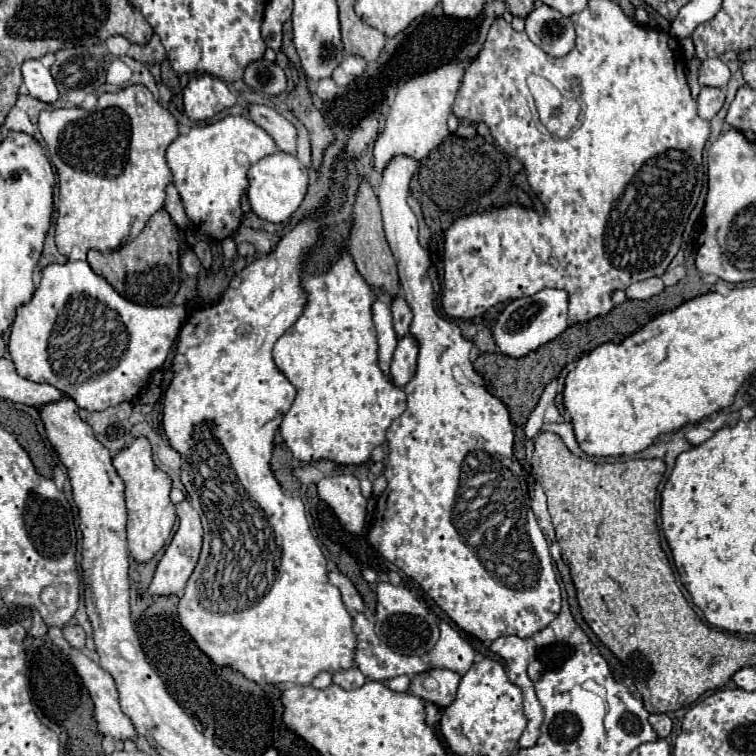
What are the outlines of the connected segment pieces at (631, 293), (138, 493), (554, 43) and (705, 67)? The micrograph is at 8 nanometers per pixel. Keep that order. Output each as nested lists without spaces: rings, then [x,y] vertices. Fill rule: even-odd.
[[[652,277],[652,279],[644,279],[644,281],[636,281],[626,289],[626,297],[628,299],[650,299],[652,295],[658,295],[664,289],[664,283],[660,277]]]
[[[146,437],[134,439],[128,447],[114,455],[114,467],[126,483],[126,509],[128,509],[128,549],[130,555],[144,563],[164,547],[176,523],[176,505],[170,501],[172,481],[168,473],[152,461],[152,445]]]
[[[540,5],[526,17],[526,33],[532,43],[552,57],[568,55],[576,45],[574,23],[560,11]]]
[[[706,59],[700,65],[700,85],[724,89],[730,79],[730,69],[722,59]]]

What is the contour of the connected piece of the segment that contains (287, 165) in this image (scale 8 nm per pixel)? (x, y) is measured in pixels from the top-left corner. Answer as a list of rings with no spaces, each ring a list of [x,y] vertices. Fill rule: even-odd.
[[[274,151],[272,155],[260,159],[248,169],[248,201],[252,211],[270,223],[284,223],[290,219],[290,215],[300,207],[304,195],[308,189],[308,171],[306,167],[288,153]]]

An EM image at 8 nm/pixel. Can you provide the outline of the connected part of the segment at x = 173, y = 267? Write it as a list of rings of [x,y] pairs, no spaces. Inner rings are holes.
[[[160,209],[148,219],[146,227],[134,241],[126,243],[122,249],[114,251],[114,253],[106,253],[106,255],[100,251],[88,251],[88,263],[124,299],[138,303],[138,305],[168,307],[168,303],[172,303],[172,299],[180,287],[180,265],[178,265],[180,243],[182,243],[182,239],[180,239],[176,225],[172,223],[170,215],[164,209]]]

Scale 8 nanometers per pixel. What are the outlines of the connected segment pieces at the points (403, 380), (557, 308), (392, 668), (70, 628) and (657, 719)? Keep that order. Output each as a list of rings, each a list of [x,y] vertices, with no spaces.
[[[412,335],[398,339],[398,347],[396,347],[396,353],[390,365],[390,379],[396,387],[404,387],[414,377],[416,355],[418,355],[418,345]]]
[[[542,289],[532,297],[512,301],[494,325],[494,339],[500,353],[524,357],[540,345],[556,339],[568,327],[568,293],[564,289]]]
[[[356,613],[352,617],[352,631],[356,635],[356,667],[368,677],[376,681],[390,681],[398,675],[418,675],[430,669],[432,665],[424,663],[414,655],[398,655],[390,651],[374,633],[374,625],[366,619],[364,613]]]
[[[66,625],[66,627],[62,627],[62,633],[64,633],[64,639],[72,647],[76,647],[76,649],[82,649],[84,647],[86,635],[84,635],[84,629],[80,625]]]
[[[650,715],[648,721],[650,721],[650,725],[654,727],[654,731],[658,733],[660,739],[666,739],[666,737],[670,735],[670,731],[672,731],[672,721],[670,721],[668,715]]]

